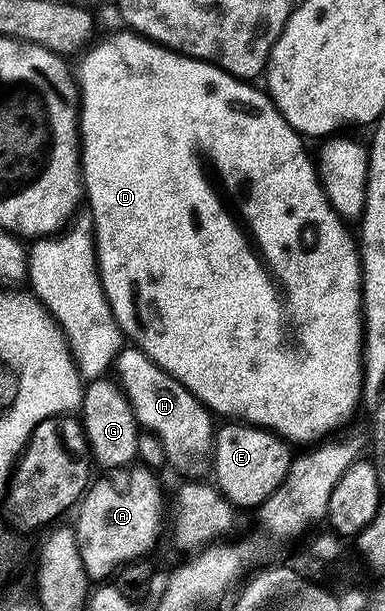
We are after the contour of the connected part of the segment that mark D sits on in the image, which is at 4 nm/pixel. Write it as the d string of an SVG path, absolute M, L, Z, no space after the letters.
M122 28L119 34L106 38L103 42L95 41L77 59L76 90L80 95L80 113L78 115L78 133L80 135L80 173L82 175L82 189L85 201L90 201L89 217L94 224L94 253L98 261L98 279L106 293L108 304L118 321L118 327L123 335L130 338L135 347L143 350L157 366L161 366L167 374L178 379L203 406L209 408L215 415L226 414L227 419L241 420L252 426L261 426L264 430L272 430L279 438L286 439L287 443L310 442L317 444L327 436L333 435L342 422L346 422L354 414L358 406L358 397L364 394L364 376L361 365L361 350L364 345L364 323L362 320L362 260L358 252L358 243L355 235L346 231L343 219L334 211L319 181L319 174L312 158L306 155L307 143L303 135L293 130L284 120L281 112L274 107L269 93L265 89L257 90L254 84L241 78L233 78L228 72L210 62L201 62L198 58L187 58L184 54L177 54L174 50L167 50L165 46L150 41L148 38L135 34L129 29Z

